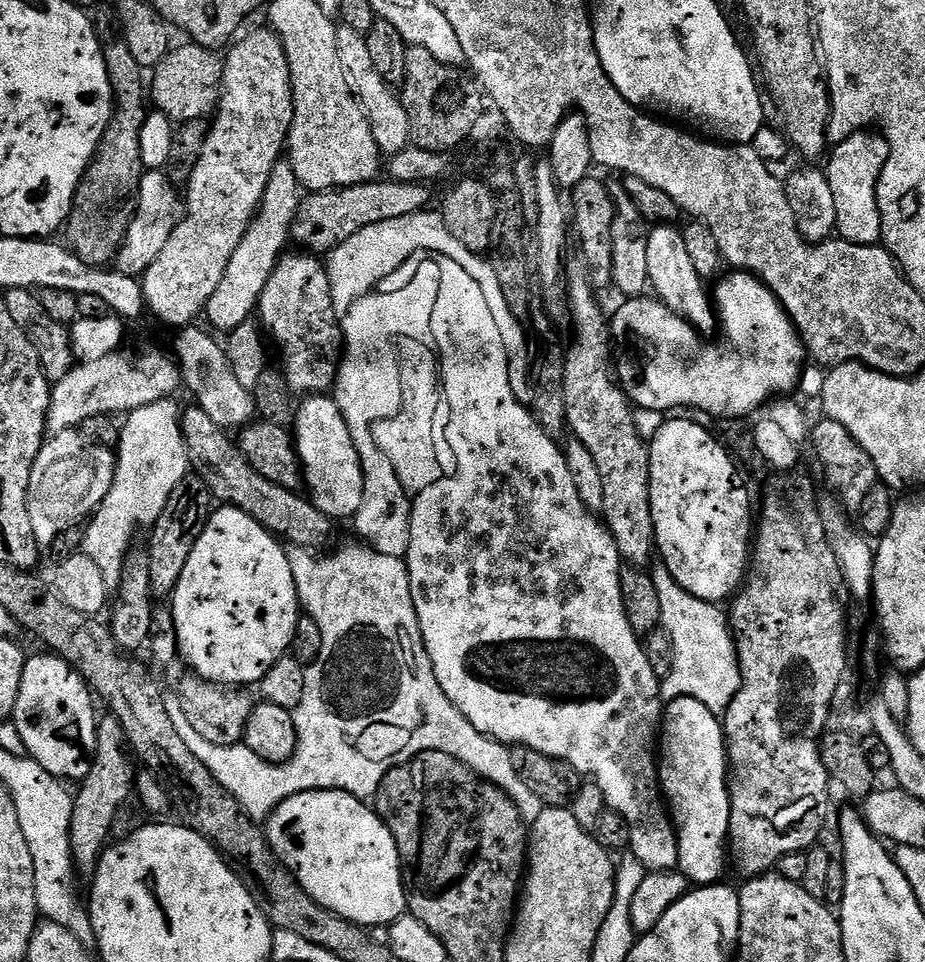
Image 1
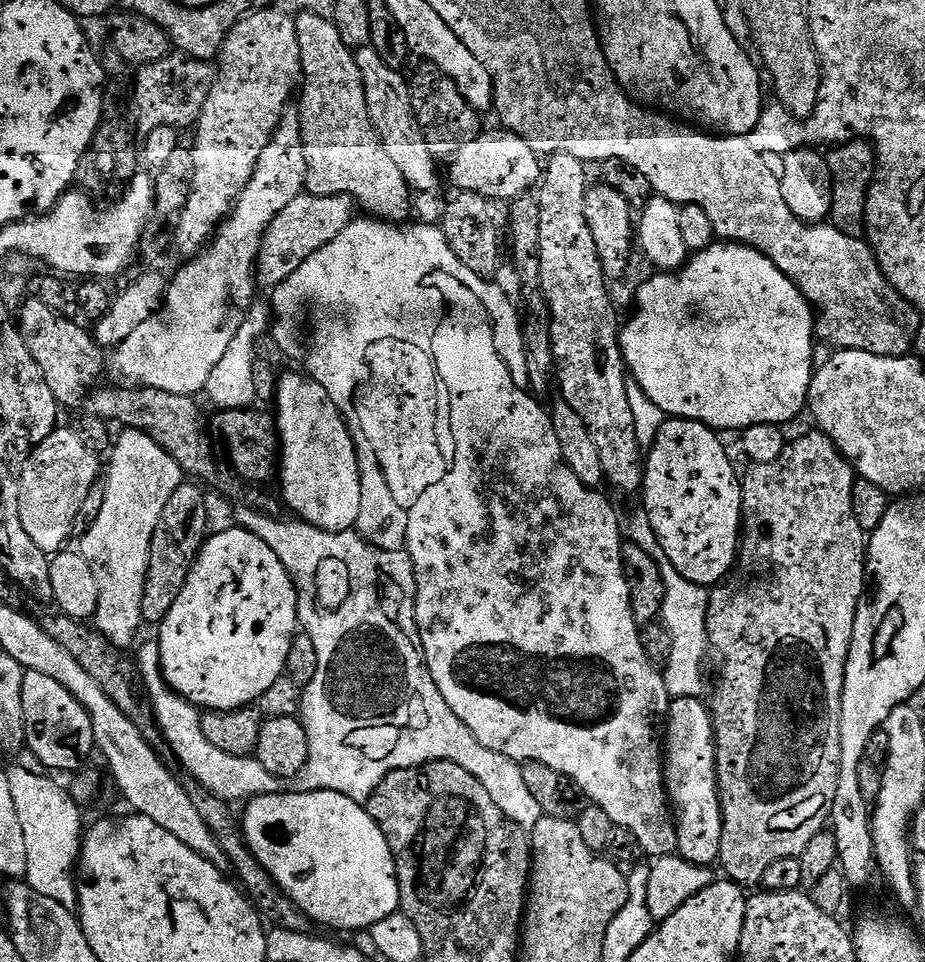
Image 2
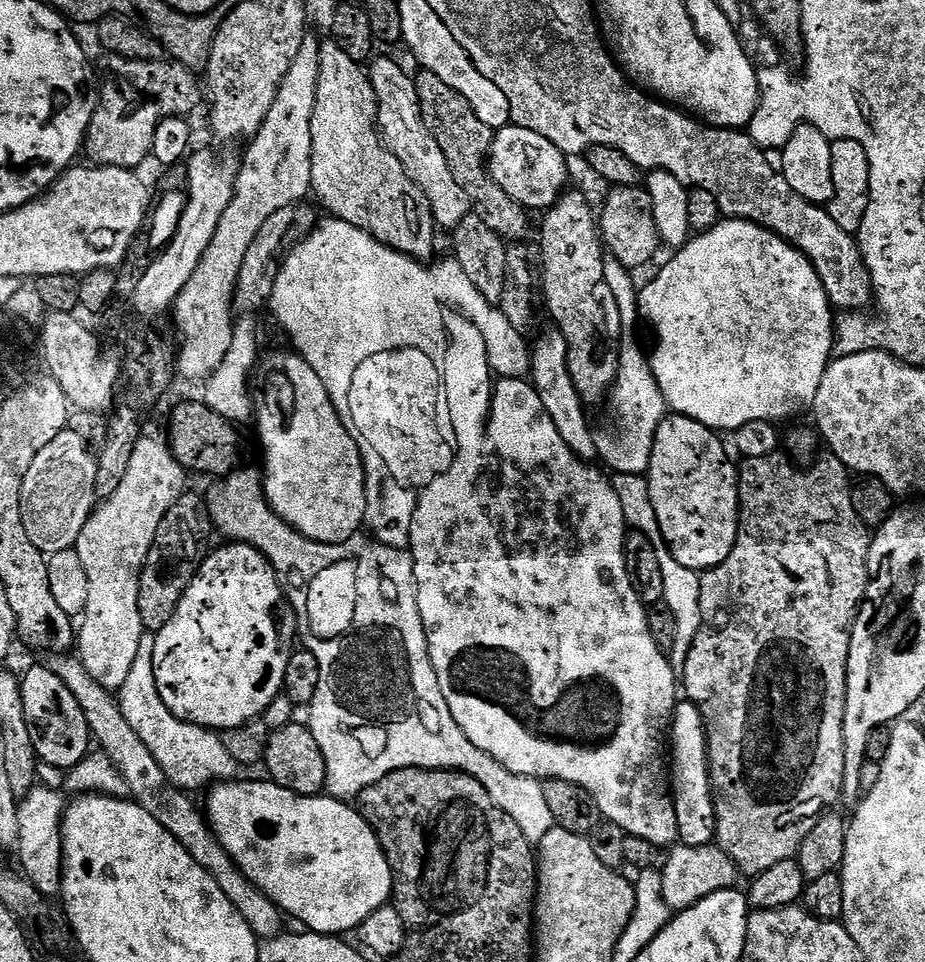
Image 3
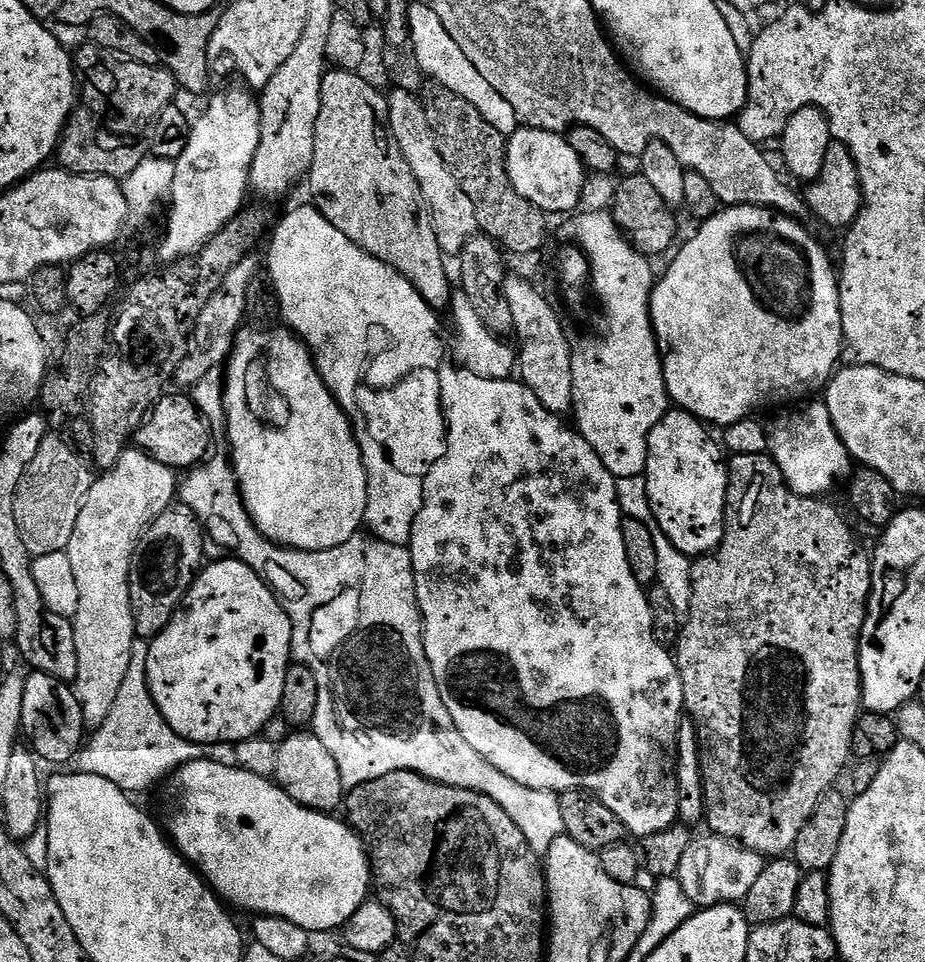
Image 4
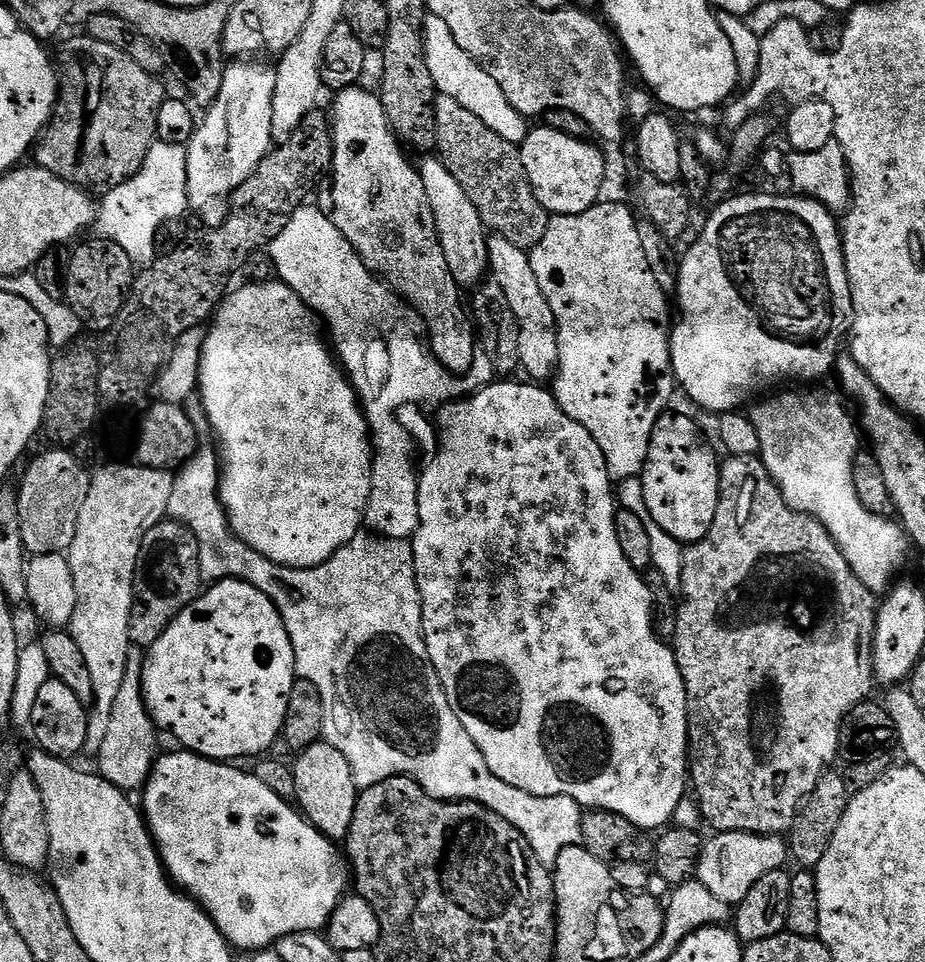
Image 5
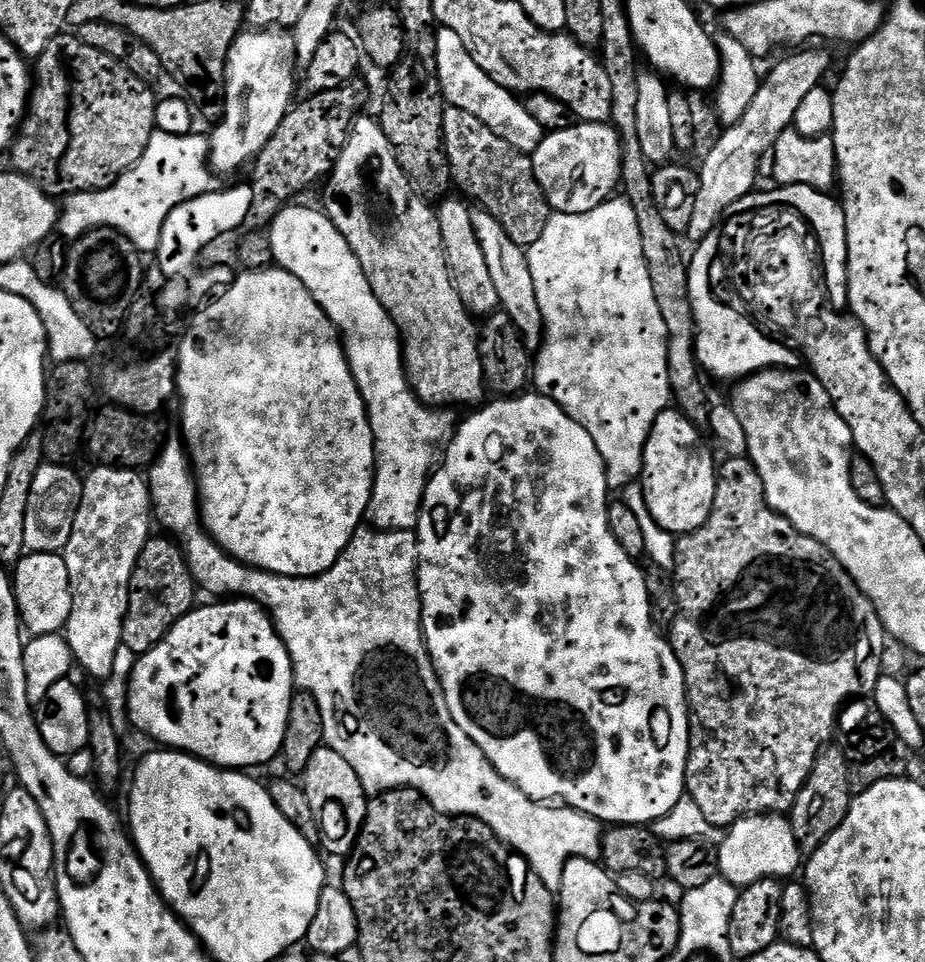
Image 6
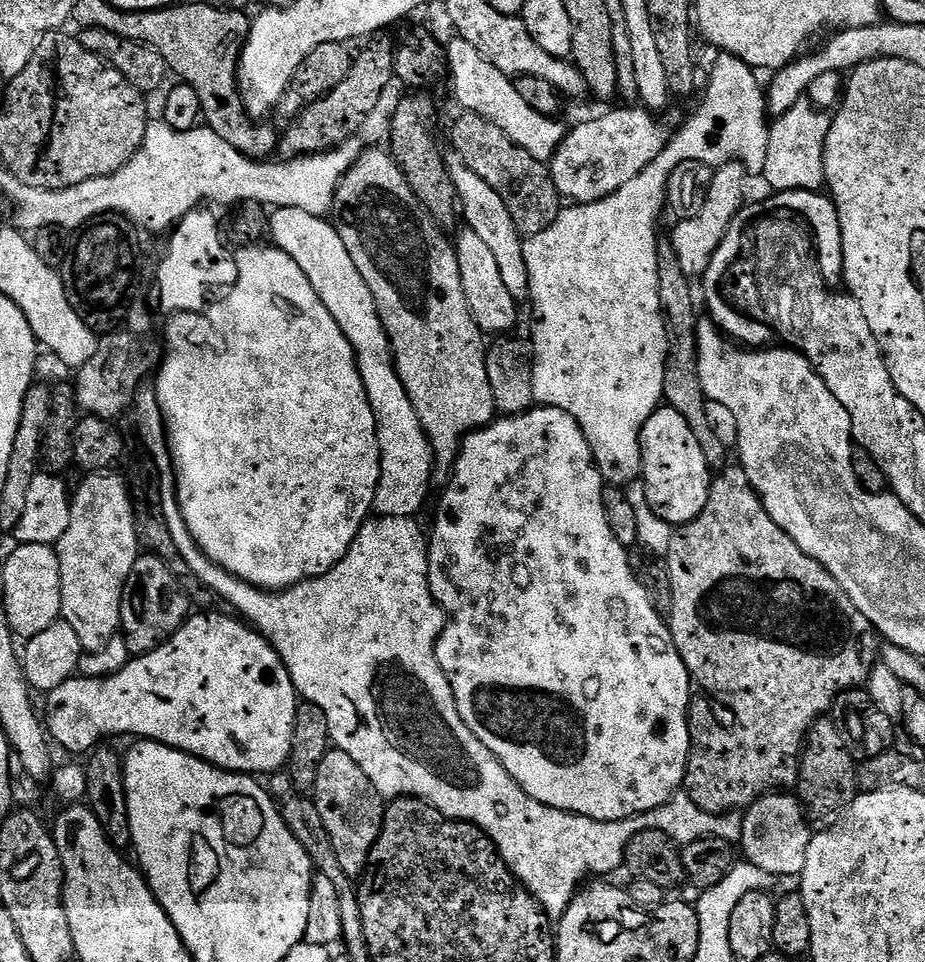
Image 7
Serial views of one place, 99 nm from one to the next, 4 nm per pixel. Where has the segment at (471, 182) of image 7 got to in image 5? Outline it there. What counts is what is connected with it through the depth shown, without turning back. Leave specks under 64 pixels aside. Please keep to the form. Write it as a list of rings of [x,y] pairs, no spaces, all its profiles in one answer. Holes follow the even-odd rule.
[[[492,234],[488,237],[488,267],[491,277],[496,279],[498,286],[502,286],[502,291],[510,301],[514,318],[518,318],[518,354],[522,372],[525,372],[528,375],[525,377],[532,382],[551,381],[560,366],[556,319],[554,310],[550,310],[546,302],[546,294],[542,294],[542,286],[538,286],[538,278],[534,278],[531,255],[514,246],[513,242],[508,242],[505,237]]]

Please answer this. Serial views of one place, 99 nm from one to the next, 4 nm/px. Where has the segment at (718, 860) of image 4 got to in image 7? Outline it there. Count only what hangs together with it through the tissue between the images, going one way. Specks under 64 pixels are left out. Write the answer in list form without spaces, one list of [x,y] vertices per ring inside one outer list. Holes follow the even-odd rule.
[[[787,791],[770,792],[760,800],[749,804],[742,816],[738,843],[744,851],[743,859],[760,866],[777,878],[799,877],[806,866],[806,850],[814,835],[804,814],[804,805]]]

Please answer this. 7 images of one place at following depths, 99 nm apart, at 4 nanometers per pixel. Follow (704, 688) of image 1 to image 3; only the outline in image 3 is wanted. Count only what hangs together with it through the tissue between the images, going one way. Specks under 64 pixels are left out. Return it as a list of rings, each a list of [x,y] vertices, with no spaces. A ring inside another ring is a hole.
[[[615,474],[611,477],[614,494],[618,494],[618,502],[622,502],[624,523],[629,529],[646,534],[650,542],[654,542],[654,551],[658,554],[658,563],[662,566],[662,586],[664,587],[663,604],[670,606],[670,614],[674,614],[674,650],[670,653],[672,667],[683,669],[686,654],[702,626],[702,590],[700,589],[701,573],[682,566],[670,554],[668,544],[662,538],[662,530],[658,526],[658,514],[654,514],[654,502],[650,498],[650,486],[647,475]]]

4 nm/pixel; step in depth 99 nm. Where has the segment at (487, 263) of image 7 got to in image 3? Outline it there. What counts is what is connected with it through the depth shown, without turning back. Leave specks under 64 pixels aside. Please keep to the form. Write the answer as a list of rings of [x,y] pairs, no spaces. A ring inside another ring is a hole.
[[[375,60],[371,61],[372,68],[369,67],[367,73],[374,86],[376,123],[384,147],[392,151],[398,162],[402,162],[402,170],[410,174],[414,186],[418,186],[418,190],[426,194],[426,202],[430,202],[430,210],[436,220],[437,229],[454,230],[473,211],[472,202],[458,183],[454,182],[446,157],[435,141],[434,134],[426,130],[415,79],[411,75],[407,76],[403,66],[395,64],[392,60]]]

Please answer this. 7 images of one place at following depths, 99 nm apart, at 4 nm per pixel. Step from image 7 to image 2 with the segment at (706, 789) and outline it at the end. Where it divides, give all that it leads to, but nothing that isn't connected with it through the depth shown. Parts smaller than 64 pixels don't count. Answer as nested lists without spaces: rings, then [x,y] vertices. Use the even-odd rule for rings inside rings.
[[[811,430],[805,436],[800,436],[797,440],[789,439],[784,445],[782,454],[774,458],[774,462],[765,464],[752,464],[749,472],[742,476],[742,487],[744,490],[744,510],[742,516],[742,539],[738,549],[736,562],[732,566],[732,571],[724,577],[723,581],[711,589],[708,593],[708,643],[711,651],[720,659],[720,681],[716,684],[716,697],[710,700],[710,711],[712,714],[712,729],[716,735],[716,773],[718,774],[718,786],[720,787],[720,805],[724,815],[724,825],[722,826],[722,846],[720,847],[719,867],[724,867],[723,875],[732,883],[741,886],[748,884],[759,885],[764,879],[767,868],[781,858],[799,858],[810,846],[810,841],[820,832],[829,827],[832,811],[834,810],[834,794],[838,794],[838,774],[840,773],[840,711],[842,710],[842,694],[844,693],[844,675],[846,674],[846,662],[848,661],[848,651],[852,645],[852,635],[854,634],[854,622],[856,612],[859,610],[862,601],[866,596],[866,533],[862,526],[858,526],[858,518],[854,518],[854,486],[858,479],[856,469],[836,448],[836,443],[819,430]]]

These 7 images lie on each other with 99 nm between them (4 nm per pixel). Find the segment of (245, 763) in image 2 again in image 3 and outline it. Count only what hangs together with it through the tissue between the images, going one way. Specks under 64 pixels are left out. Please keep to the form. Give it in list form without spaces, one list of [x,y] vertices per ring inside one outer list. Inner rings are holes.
[[[154,639],[138,642],[138,658],[134,658],[134,666],[120,687],[118,703],[122,718],[126,718],[134,734],[146,742],[146,750],[154,754],[158,766],[162,766],[166,778],[175,788],[196,794],[199,788],[207,789],[237,775],[238,766],[234,758],[230,758],[230,750],[226,750],[219,731],[178,719],[166,702],[162,702],[162,694],[158,694],[158,686],[154,682]]]

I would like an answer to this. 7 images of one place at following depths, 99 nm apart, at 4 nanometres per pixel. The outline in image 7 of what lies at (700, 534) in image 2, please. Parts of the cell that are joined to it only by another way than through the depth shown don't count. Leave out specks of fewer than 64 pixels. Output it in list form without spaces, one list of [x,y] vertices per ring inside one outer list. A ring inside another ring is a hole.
[[[667,406],[656,409],[640,432],[640,449],[642,450],[642,483],[646,490],[646,498],[650,498],[650,506],[668,524],[679,526],[698,518],[708,501],[708,492],[712,489],[713,469],[706,462],[706,454],[702,454],[702,446],[698,446],[698,438],[694,438],[694,430],[690,430],[690,422],[678,414],[678,410]]]

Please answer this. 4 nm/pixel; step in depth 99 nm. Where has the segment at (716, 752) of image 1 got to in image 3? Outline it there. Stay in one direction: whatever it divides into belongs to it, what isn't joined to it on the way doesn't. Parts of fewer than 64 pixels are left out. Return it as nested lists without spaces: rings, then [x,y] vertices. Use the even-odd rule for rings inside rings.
[[[681,699],[672,712],[670,729],[670,791],[678,818],[678,840],[686,846],[706,846],[716,838],[716,803],[708,769],[708,735],[698,706]]]

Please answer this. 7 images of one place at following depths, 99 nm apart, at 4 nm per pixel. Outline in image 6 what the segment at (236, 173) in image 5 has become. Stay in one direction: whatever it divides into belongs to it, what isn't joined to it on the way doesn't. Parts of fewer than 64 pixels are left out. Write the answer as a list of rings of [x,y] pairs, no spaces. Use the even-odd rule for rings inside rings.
[[[282,28],[244,30],[236,37],[224,71],[224,99],[222,115],[218,120],[220,125],[210,132],[210,167],[213,173],[236,172],[244,163],[247,165],[255,161],[266,142],[270,142],[274,130],[278,130],[282,118],[286,118],[288,109],[293,107],[292,95],[296,92],[296,80],[298,84],[296,68],[296,37],[291,31]]]

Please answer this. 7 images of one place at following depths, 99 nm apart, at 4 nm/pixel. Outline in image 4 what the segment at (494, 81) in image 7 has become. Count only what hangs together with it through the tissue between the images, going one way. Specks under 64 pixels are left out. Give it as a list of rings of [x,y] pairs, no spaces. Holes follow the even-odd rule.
[[[416,2],[409,7],[408,25],[412,31],[412,45],[416,51],[418,66],[425,77],[446,86],[446,90],[454,90],[458,98],[466,98],[466,102],[470,102],[470,106],[474,106],[474,110],[478,110],[478,114],[482,114],[503,136],[514,135],[518,127],[514,106],[510,106],[510,102],[506,102],[506,98],[502,98],[502,94],[498,94],[498,90],[494,90],[494,86],[490,86],[490,82],[486,82],[486,78],[482,78],[482,74],[474,70],[474,62],[470,62],[470,58],[462,54],[462,46],[458,46],[458,42],[450,38],[450,30],[442,26],[442,18],[438,18],[438,14],[430,10],[430,6],[422,6]]]

